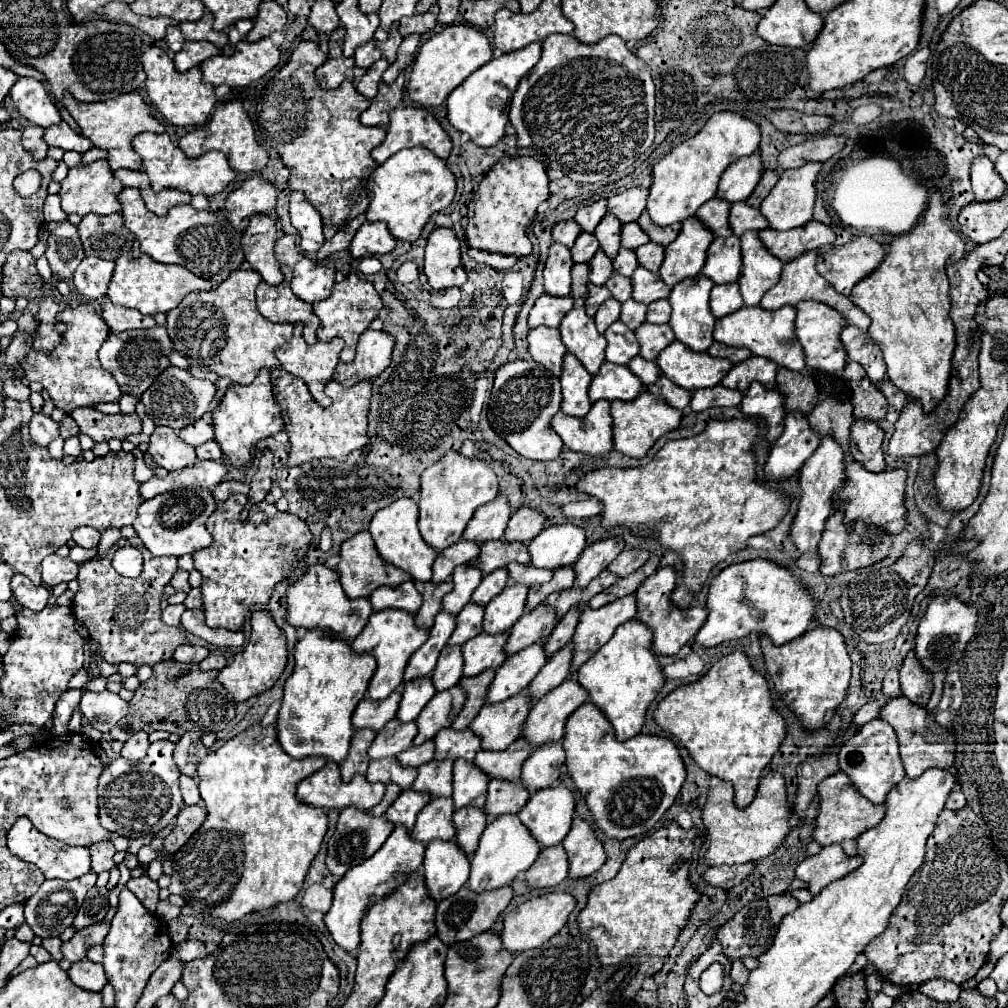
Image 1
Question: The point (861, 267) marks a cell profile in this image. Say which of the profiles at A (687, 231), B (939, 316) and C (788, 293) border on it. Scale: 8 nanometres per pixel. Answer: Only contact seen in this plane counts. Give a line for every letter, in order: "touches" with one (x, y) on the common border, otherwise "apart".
A: apart
B: touches (871, 273)
C: touches (827, 280)

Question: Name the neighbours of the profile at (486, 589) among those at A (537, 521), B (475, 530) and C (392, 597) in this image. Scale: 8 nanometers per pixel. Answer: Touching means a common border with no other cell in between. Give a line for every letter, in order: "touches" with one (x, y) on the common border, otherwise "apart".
A: apart
B: apart
C: apart

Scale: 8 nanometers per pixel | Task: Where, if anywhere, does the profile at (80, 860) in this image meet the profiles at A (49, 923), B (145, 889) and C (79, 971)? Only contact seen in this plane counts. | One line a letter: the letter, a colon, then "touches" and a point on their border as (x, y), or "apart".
A: touches (68, 880)
B: apart
C: apart

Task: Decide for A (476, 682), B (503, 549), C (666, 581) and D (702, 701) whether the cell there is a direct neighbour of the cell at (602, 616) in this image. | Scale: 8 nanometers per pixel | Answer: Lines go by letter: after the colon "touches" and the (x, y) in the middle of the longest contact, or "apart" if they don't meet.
A: apart
B: apart
C: touches (636, 604)
D: apart

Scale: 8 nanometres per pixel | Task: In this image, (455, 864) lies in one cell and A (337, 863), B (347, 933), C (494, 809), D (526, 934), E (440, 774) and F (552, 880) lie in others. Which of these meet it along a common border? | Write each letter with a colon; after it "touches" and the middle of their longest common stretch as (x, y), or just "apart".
A: apart
B: touches (423, 857)
C: apart
D: apart
E: apart
F: apart

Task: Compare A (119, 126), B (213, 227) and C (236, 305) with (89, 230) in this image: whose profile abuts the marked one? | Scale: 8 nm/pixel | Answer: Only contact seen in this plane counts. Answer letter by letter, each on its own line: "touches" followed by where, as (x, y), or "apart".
A: apart
B: touches (126, 226)
C: apart

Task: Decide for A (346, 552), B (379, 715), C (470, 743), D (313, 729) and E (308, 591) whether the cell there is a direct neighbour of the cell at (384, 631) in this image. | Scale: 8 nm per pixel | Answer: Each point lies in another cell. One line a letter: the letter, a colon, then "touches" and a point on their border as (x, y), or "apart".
A: apart
B: touches (382, 698)
C: apart
D: touches (375, 660)
E: touches (363, 627)

